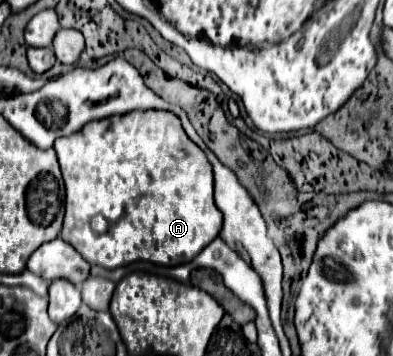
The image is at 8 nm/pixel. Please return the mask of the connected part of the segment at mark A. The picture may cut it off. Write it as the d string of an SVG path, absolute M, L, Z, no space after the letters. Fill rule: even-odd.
M132 111L84 125L70 137L60 137L54 143L60 171L66 187L66 215L62 225L62 239L70 243L90 265L118 269L134 261L150 261L156 265L182 265L192 261L212 239L218 237L222 215L212 197L212 165L204 151L188 139L180 119L168 111ZM148 199L146 227L136 225L132 209L140 209Z

